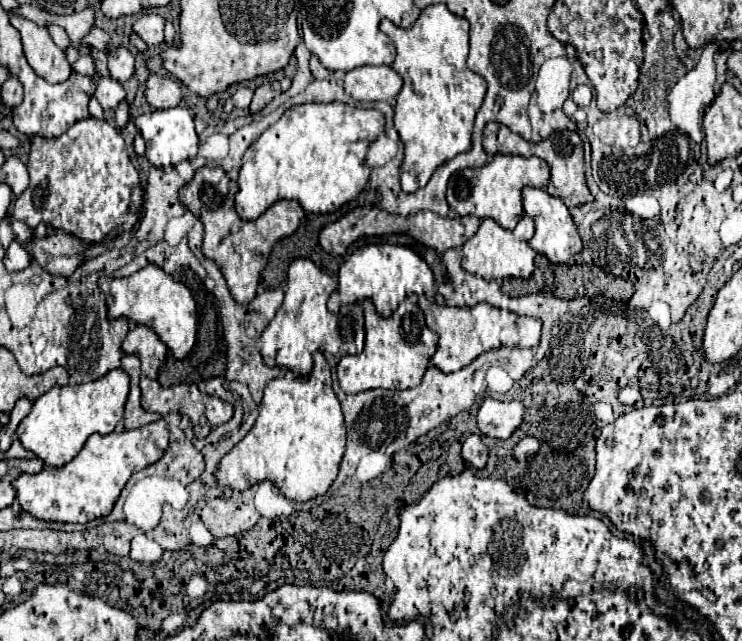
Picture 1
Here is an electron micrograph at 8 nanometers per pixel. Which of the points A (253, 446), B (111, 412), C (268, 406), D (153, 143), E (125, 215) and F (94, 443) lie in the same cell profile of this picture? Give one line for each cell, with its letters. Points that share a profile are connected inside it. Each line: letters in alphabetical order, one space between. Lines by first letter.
A C
B
D
E
F

